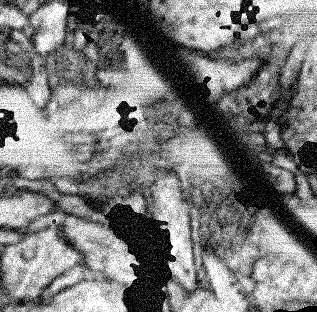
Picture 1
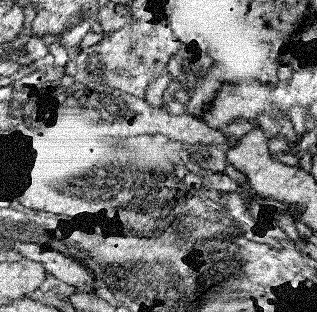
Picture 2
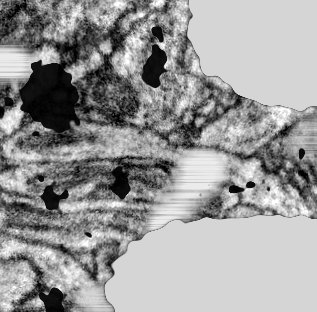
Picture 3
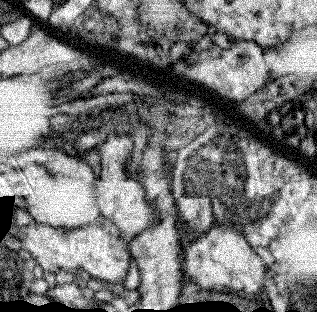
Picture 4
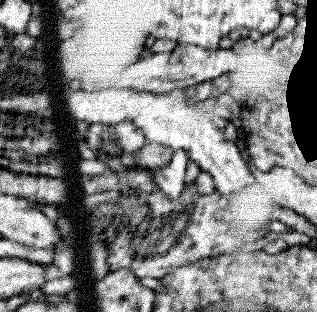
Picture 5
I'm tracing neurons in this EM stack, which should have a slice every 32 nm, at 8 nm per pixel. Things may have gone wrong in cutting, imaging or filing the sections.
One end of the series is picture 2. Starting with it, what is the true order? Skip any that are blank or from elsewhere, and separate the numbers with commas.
2, 5, 3, 4, 1

